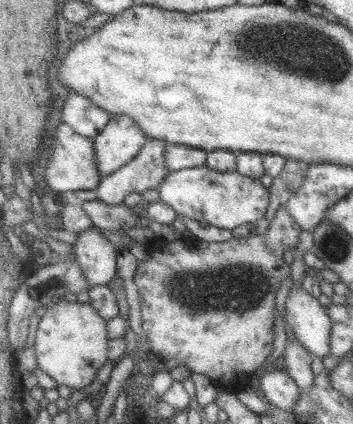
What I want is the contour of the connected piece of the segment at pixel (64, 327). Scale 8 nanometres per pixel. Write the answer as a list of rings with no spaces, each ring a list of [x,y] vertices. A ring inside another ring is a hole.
[[[54,300],[41,311],[33,349],[36,365],[59,385],[85,390],[95,379],[97,369],[107,361],[109,341],[104,320],[88,302]]]

